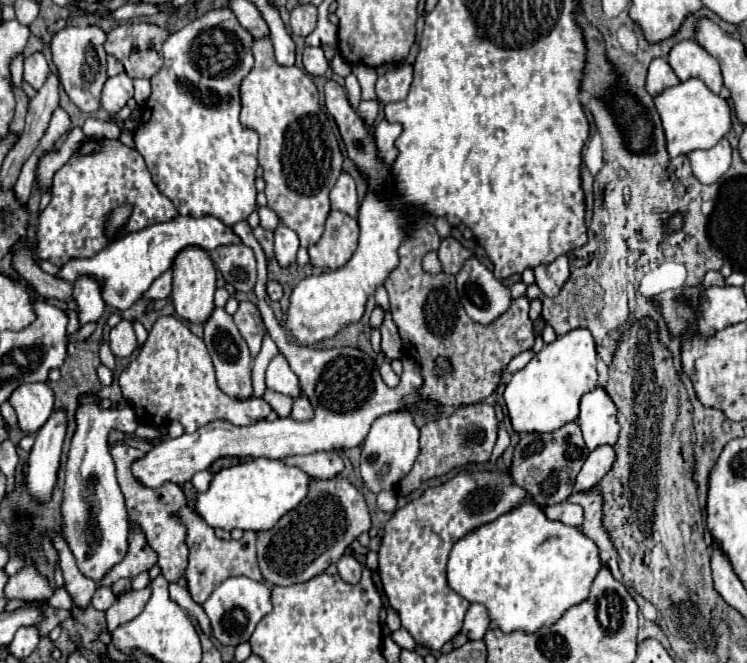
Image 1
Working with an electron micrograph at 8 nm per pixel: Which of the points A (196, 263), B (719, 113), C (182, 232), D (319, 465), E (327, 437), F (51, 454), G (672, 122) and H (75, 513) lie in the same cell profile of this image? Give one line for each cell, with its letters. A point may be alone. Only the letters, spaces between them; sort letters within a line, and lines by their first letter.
A
B G
C
D
E
F
H

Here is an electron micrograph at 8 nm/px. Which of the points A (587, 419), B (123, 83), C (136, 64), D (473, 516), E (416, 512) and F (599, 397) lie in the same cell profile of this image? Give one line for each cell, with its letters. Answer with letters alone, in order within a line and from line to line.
A F
B
C
D E

